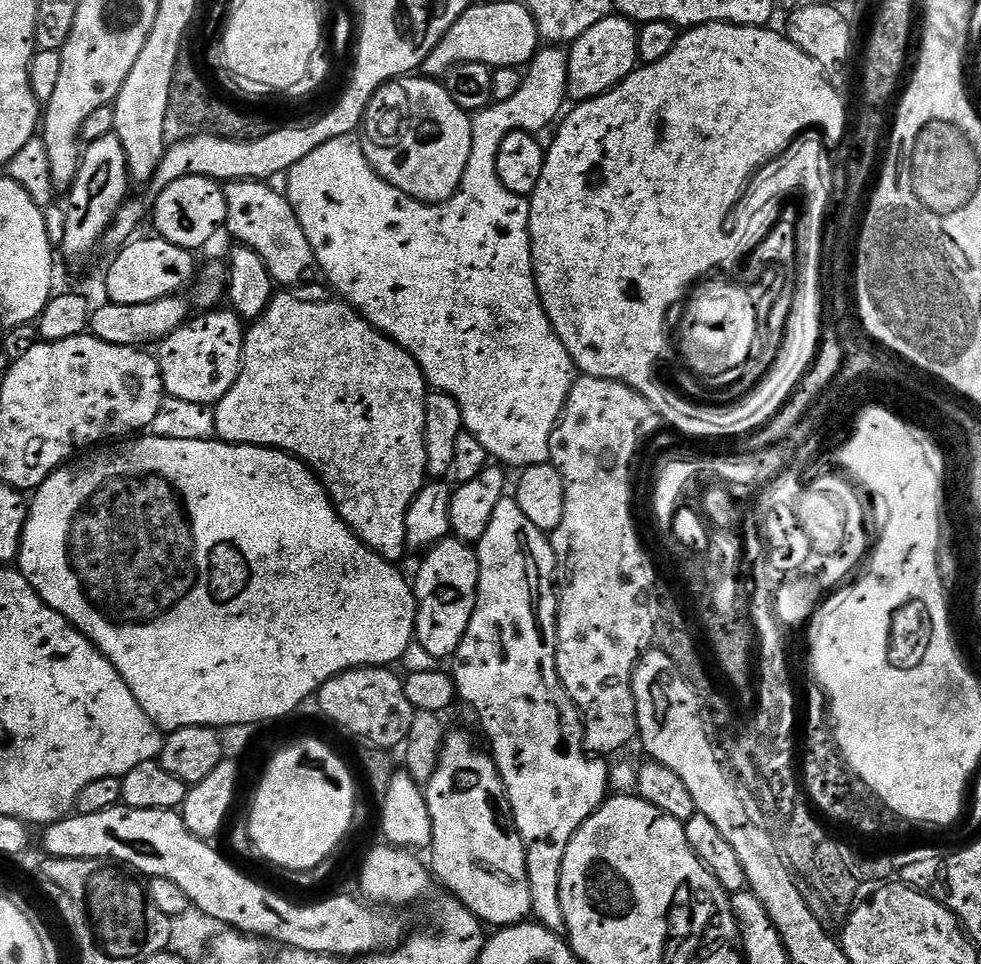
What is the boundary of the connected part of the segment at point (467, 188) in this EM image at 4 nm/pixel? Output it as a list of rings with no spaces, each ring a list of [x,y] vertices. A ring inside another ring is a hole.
[[[560,46],[541,47],[533,56],[531,64],[527,65],[518,92],[506,101],[489,104],[487,108],[483,108],[471,117],[472,153],[468,159],[464,177],[459,190],[449,200],[443,200],[440,204],[425,204],[423,200],[415,200],[413,196],[407,196],[402,190],[390,186],[390,182],[386,182],[372,169],[372,164],[364,153],[363,143],[355,135],[330,138],[330,142],[326,142],[326,146],[318,146],[318,150],[306,154],[306,158],[302,158],[302,162],[295,164],[286,174],[286,181],[288,180],[286,195],[294,214],[298,214],[298,222],[302,222],[302,230],[306,230],[306,242],[310,242],[316,255],[316,268],[319,271],[324,271],[325,278],[341,292],[337,293],[351,304],[364,319],[369,320],[376,327],[377,332],[391,338],[394,343],[405,348],[416,359],[418,366],[424,372],[425,380],[436,392],[445,392],[456,399],[462,410],[465,429],[475,434],[478,442],[482,442],[482,446],[486,446],[489,457],[493,461],[501,460],[502,463],[516,468],[515,470],[549,463],[550,438],[554,434],[560,415],[564,413],[564,403],[568,401],[568,395],[572,389],[574,365],[566,346],[562,346],[536,289],[536,271],[532,268],[532,239],[528,229],[530,226],[530,203],[525,197],[512,194],[502,186],[502,182],[498,178],[495,159],[498,158],[498,150],[502,140],[512,131],[540,134],[540,131],[552,119],[555,121],[561,115],[560,107],[566,104],[567,94],[567,51]]]

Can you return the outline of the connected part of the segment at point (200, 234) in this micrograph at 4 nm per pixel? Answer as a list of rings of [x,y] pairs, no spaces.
[[[187,176],[178,178],[178,182],[170,182],[166,190],[156,197],[156,209],[151,209],[150,220],[156,223],[155,231],[164,240],[174,242],[174,246],[182,246],[189,250],[197,250],[208,244],[216,236],[216,231],[223,229],[228,223],[226,198],[224,189],[217,181],[206,176]]]

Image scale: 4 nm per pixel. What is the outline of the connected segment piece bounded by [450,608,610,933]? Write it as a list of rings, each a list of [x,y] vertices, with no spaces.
[[[484,608],[480,612],[474,612],[470,618],[470,626],[466,630],[466,634],[462,638],[462,642],[458,646],[456,655],[451,661],[450,675],[456,682],[456,691],[461,701],[465,700],[470,707],[476,711],[476,716],[480,719],[480,724],[484,727],[484,732],[488,735],[488,740],[492,743],[490,747],[490,755],[496,761],[496,768],[500,771],[500,777],[504,783],[504,791],[508,793],[508,805],[512,807],[512,820],[516,823],[518,834],[524,843],[526,850],[526,866],[528,867],[528,881],[530,882],[530,898],[532,899],[532,916],[535,923],[542,925],[546,930],[551,932],[564,932],[564,915],[562,914],[562,898],[560,897],[560,879],[562,878],[562,862],[566,858],[566,846],[570,846],[572,836],[579,828],[591,818],[604,803],[610,792],[610,764],[607,759],[597,758],[595,755],[589,754],[584,747],[584,726],[580,718],[579,712],[576,711],[576,703],[570,698],[570,694],[564,688],[564,684],[560,681],[558,674],[558,666],[556,665],[556,648],[548,648],[548,646],[540,646],[540,638],[538,632],[532,624],[530,618],[522,620],[510,620],[510,616],[520,616],[522,614],[508,614],[508,618],[500,618],[504,610],[500,608]]]

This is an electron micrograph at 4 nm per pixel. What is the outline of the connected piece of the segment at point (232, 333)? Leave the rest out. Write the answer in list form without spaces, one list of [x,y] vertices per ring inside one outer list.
[[[208,310],[200,317],[189,319],[178,330],[174,330],[165,340],[159,341],[158,359],[164,390],[168,396],[182,398],[182,402],[198,402],[199,404],[215,405],[228,393],[230,386],[240,373],[240,360],[244,357],[244,334],[245,325],[239,316],[231,310]]]

